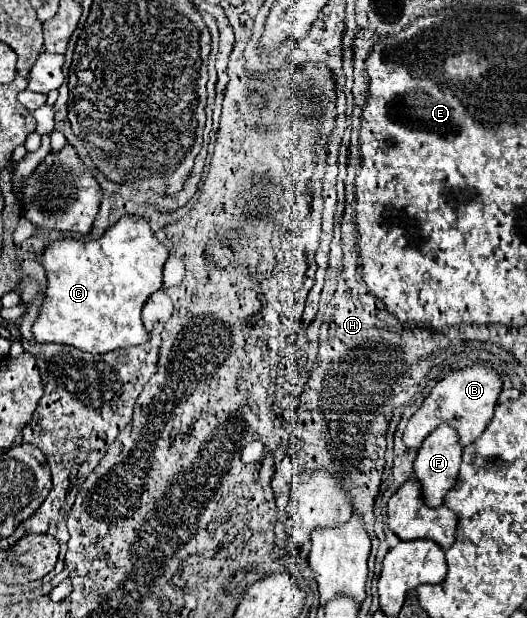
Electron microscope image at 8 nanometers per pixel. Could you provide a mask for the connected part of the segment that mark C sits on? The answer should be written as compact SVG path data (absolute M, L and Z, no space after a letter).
M123 217L109 227L103 237L95 241L61 239L53 241L39 255L39 263L47 275L45 299L39 315L33 323L33 337L37 343L63 343L87 353L109 353L115 349L143 345L149 335L141 323L141 307L163 285L163 265L169 257L169 249L155 239L147 219Z

